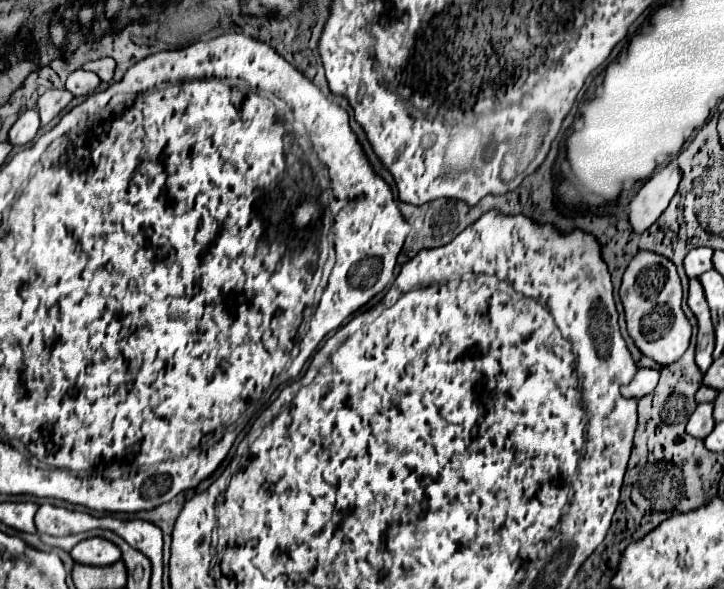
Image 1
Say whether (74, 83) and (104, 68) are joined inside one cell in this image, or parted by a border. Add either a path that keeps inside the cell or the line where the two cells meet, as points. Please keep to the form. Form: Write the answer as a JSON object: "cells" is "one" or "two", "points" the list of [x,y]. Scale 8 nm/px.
{"cells":"two","points":[[83,68],[85,71],[92,71],[93,73],[95,73],[95,75],[98,75],[99,79],[101,79],[102,82]]}

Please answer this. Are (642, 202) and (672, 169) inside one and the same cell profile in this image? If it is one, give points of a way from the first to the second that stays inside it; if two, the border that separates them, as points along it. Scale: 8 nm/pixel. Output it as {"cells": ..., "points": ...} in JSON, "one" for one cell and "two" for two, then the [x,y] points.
{"cells":"one","points":[[660,187]]}

